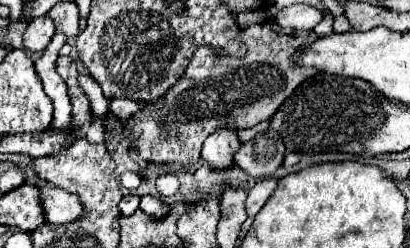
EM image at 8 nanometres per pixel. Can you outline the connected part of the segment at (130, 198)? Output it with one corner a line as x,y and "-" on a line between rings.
130,193
130,195
124,195
122,201
120,201
120,213
122,215
132,215
136,209
138,209
138,203
140,203
140,197

